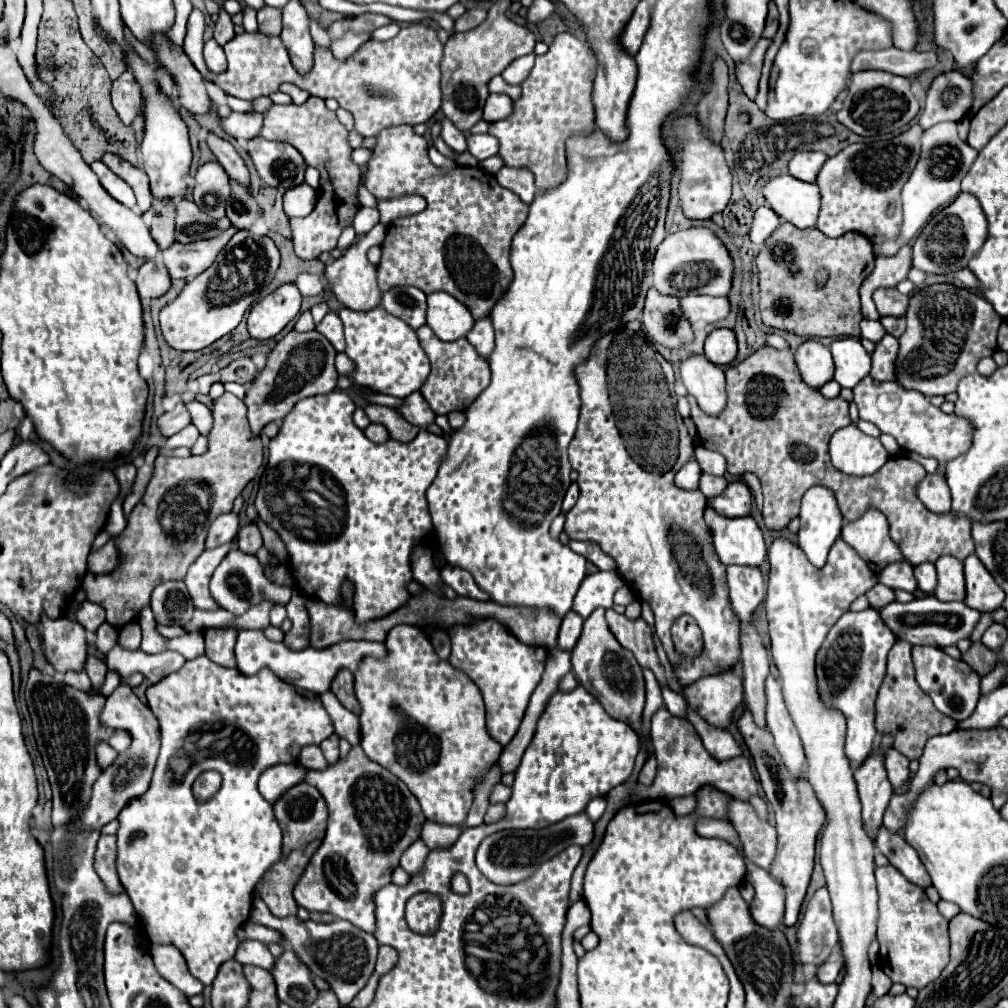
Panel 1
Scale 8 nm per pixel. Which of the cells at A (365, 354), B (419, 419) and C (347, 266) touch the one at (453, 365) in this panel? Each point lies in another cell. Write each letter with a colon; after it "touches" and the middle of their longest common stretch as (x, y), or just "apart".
A: touches (426, 355)
B: touches (427, 402)
C: apart

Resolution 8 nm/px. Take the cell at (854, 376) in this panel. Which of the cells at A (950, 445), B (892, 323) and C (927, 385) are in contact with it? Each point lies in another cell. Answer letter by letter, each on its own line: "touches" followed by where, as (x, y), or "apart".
A: touches (860, 380)
B: apart
C: apart

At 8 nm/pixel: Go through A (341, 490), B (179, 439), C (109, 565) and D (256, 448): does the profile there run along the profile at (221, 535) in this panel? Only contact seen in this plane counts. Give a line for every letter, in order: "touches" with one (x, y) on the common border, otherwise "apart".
A: apart
B: apart
C: apart
D: touches (210, 524)

